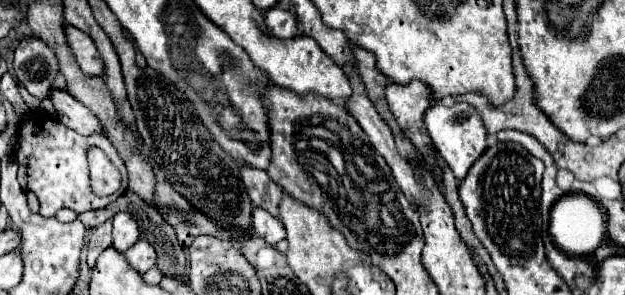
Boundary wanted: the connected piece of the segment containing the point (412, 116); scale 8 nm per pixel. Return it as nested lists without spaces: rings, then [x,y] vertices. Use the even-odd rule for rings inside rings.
[[[416,80],[405,86],[389,84],[387,100],[405,136],[411,140],[411,144],[415,144],[417,152],[425,158],[429,168],[433,168],[435,178],[441,180],[441,166],[435,160],[435,148],[429,140],[429,134],[425,132],[423,122],[423,114],[431,108],[430,92],[424,83]]]

